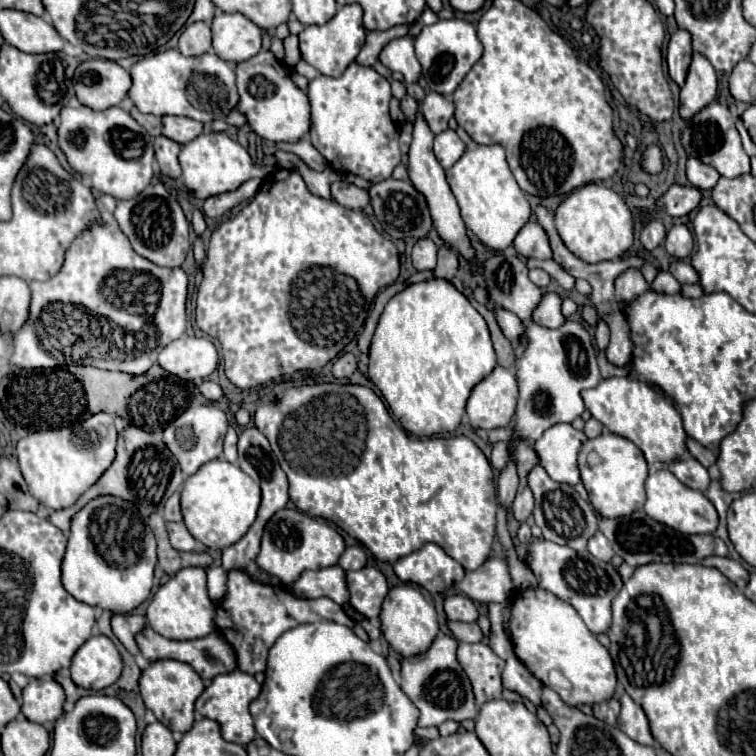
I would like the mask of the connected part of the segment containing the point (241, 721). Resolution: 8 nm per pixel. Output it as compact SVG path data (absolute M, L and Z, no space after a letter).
M233 670L231 674L219 674L213 678L213 682L197 698L195 710L205 718L217 720L221 724L221 734L227 742L247 746L255 738L255 726L253 726L253 718L249 714L249 704L259 694L261 694L261 686L257 684L257 680L253 676L243 674L241 670Z

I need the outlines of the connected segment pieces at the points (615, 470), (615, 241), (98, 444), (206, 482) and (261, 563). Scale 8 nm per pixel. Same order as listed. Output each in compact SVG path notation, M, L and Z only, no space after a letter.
M603 432L601 436L587 440L579 452L579 470L581 482L589 492L589 500L601 516L617 518L643 508L643 482L647 478L647 462L643 458L643 452L631 440L611 432Z
M587 184L571 192L555 212L555 226L565 246L581 260L599 264L603 260L617 260L633 246L633 216L625 200L599 184Z
M99 412L71 428L27 434L17 442L17 460L31 494L47 508L61 510L73 506L103 476L115 460L115 444L117 430L113 416Z
M223 458L203 464L193 476L187 478L181 492L181 510L189 532L207 548L219 550L243 538L243 534L255 522L259 504L261 504L259 486L247 474L243 474L243 470L239 470L237 464L231 464Z
M283 508L275 512L273 518L267 522L263 540L261 540L261 552L257 554L255 562L261 570L279 578L283 584L293 584L299 580L301 572L305 570L319 570L327 566L335 566L343 550L345 550L345 540L335 528L299 510Z

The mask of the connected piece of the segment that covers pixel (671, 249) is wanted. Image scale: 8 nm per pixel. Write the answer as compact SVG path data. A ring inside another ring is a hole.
M683 224L673 226L673 228L667 232L665 250L667 250L673 258L677 258L677 260L689 258L691 252L693 252L693 236L691 236L689 228L683 226Z

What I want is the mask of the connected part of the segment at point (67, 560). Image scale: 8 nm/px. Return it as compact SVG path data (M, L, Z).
M99 496L79 510L71 522L61 578L65 590L79 602L127 614L151 594L156 564L155 536L143 522L139 510L127 500Z

